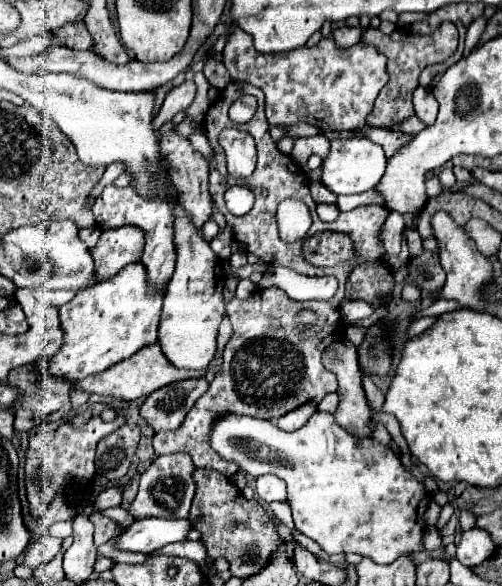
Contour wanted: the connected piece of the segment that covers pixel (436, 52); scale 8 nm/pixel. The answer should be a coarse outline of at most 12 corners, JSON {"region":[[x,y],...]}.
{"region":[[458,28],[434,34],[362,32],[388,58],[388,84],[366,124],[392,128],[414,114],[412,92],[428,64],[458,46]]}

